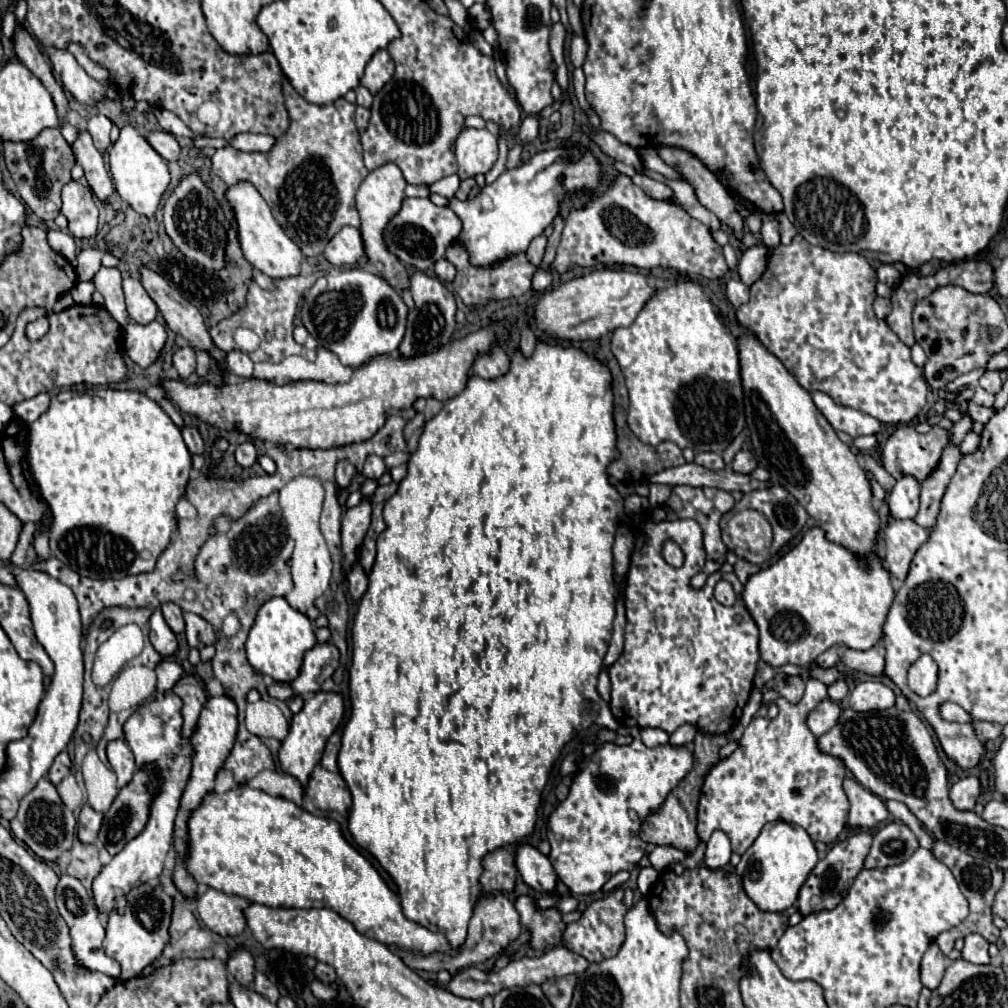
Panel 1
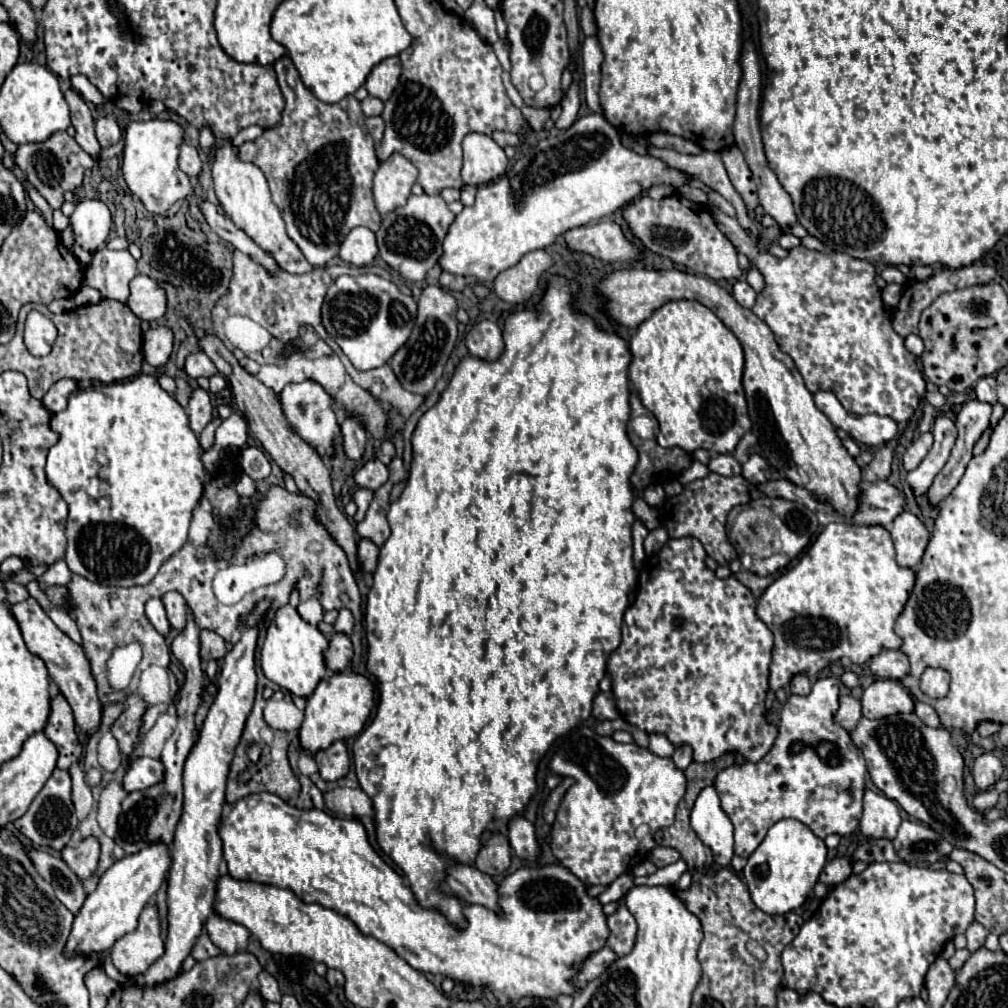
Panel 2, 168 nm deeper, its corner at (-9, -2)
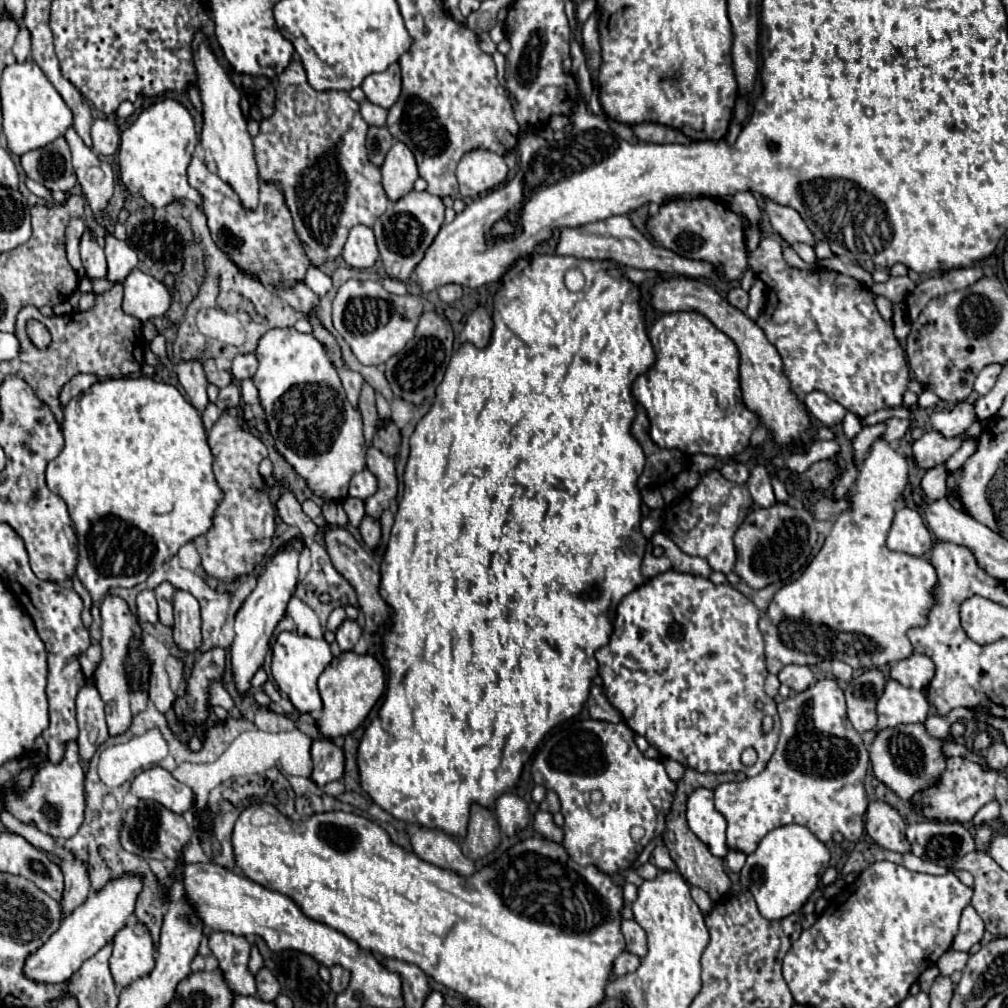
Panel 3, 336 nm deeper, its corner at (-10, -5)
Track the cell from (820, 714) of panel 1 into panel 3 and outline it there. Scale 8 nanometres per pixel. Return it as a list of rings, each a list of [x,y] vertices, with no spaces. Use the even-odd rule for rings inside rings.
[[[868,669],[862,675],[854,677],[846,689],[846,705],[848,705],[848,719],[852,721],[858,733],[870,731],[876,727],[876,701],[882,695],[886,685],[886,677],[880,669]]]

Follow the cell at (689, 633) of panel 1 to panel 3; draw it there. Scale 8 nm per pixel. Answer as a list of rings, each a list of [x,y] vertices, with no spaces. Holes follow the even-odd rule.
[[[676,571],[660,573],[622,599],[610,641],[594,655],[604,681],[604,693],[622,713],[626,725],[646,737],[662,757],[674,759],[700,773],[742,771],[748,777],[758,775],[770,761],[780,735],[776,703],[764,693],[768,671],[764,665],[764,641],[758,631],[758,619],[758,607],[728,583],[714,585],[704,577]],[[756,701],[764,703],[764,711],[756,709]],[[766,715],[774,719],[770,733],[762,731],[762,719]],[[746,747],[758,753],[758,761],[752,767],[744,767],[740,761]]]

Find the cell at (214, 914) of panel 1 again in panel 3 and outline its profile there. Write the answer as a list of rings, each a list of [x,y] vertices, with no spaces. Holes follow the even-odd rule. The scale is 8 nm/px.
[[[214,931],[210,935],[210,949],[214,957],[218,959],[218,969],[222,971],[222,977],[226,979],[228,987],[240,995],[256,995],[256,985],[254,985],[254,975],[248,971],[248,957],[250,957],[250,943],[244,937],[232,935],[232,933],[222,933]]]

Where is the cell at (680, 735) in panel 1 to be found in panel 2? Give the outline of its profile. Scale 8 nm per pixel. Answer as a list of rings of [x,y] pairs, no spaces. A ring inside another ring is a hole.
[[[683,744],[683,746],[679,746],[679,748],[675,750],[673,762],[675,762],[681,770],[685,770],[685,768],[693,762],[693,750],[689,748],[689,744]]]

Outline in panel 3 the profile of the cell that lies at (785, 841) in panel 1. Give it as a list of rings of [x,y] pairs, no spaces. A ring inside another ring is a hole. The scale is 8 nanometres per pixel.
[[[784,825],[770,831],[758,843],[756,851],[748,855],[740,871],[740,883],[756,899],[762,917],[782,919],[790,913],[796,913],[806,903],[810,893],[818,887],[820,875],[828,867],[828,861],[828,847],[820,839],[816,839],[808,827]]]

